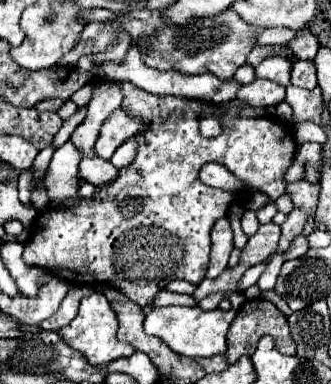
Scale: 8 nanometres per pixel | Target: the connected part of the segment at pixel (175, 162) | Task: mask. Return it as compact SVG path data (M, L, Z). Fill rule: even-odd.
M121 81L121 91L123 91L123 111L129 115L129 117L137 117L141 121L145 121L147 125L135 135L135 141L139 145L137 149L137 155L133 159L133 163L129 163L127 167L121 167L119 169L119 175L115 181L111 181L107 185L107 199L99 201L95 197L81 197L77 205L73 207L61 207L61 209L45 209L37 215L35 223L33 223L33 229L31 229L31 237L29 241L23 245L25 251L23 251L23 259L25 263L29 263L31 267L41 267L41 269L47 269L49 273L57 275L59 279L65 279L69 285L101 285L101 283L109 283L111 287L115 289L121 289L127 297L133 299L133 303L145 307L149 305L155 295L167 287L169 281L175 281L175 279L185 279L189 283L201 283L205 273L207 273L207 263L209 263L209 249L211 249L211 227L215 225L217 219L225 217L227 211L229 211L229 205L237 199L235 193L227 193L227 191L221 191L221 189L213 189L209 185L203 185L199 181L199 169L205 165L205 163L211 163L211 161L217 161L217 163L223 163L229 171L233 171L241 181L249 183L249 191L263 191L267 193L273 201L285 193L285 173L287 169L293 165L293 157L295 157L295 149L297 149L297 143L295 143L295 133L293 133L293 127L285 125L283 121L279 123L277 117L241 117L239 115L239 109L237 107L227 107L225 111L219 111L213 103L205 103L205 101L197 101L197 99L181 99L181 97L175 97L175 95L151 95L147 91L141 91L139 87L133 87L133 83L129 81ZM217 113L219 115L219 121L221 121L221 135L215 137L215 139L205 139L201 133L199 133L199 121L205 117L205 115L213 115Z

